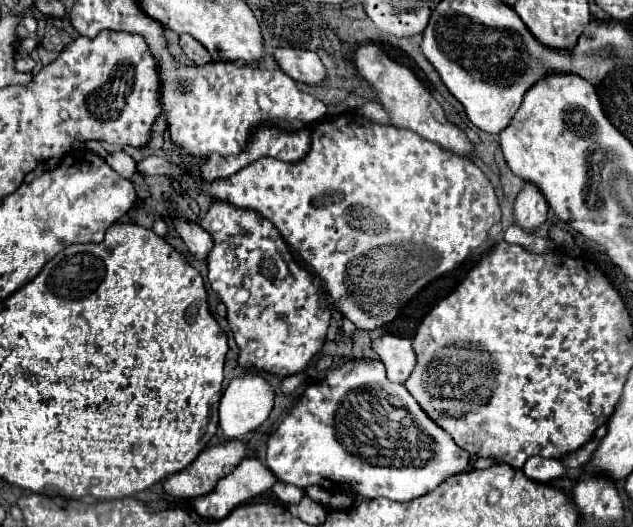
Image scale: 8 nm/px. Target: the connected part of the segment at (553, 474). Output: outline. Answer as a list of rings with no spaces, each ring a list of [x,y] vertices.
[[[531,457],[523,467],[525,475],[537,483],[553,483],[555,479],[563,479],[567,475],[567,467],[557,459]]]

